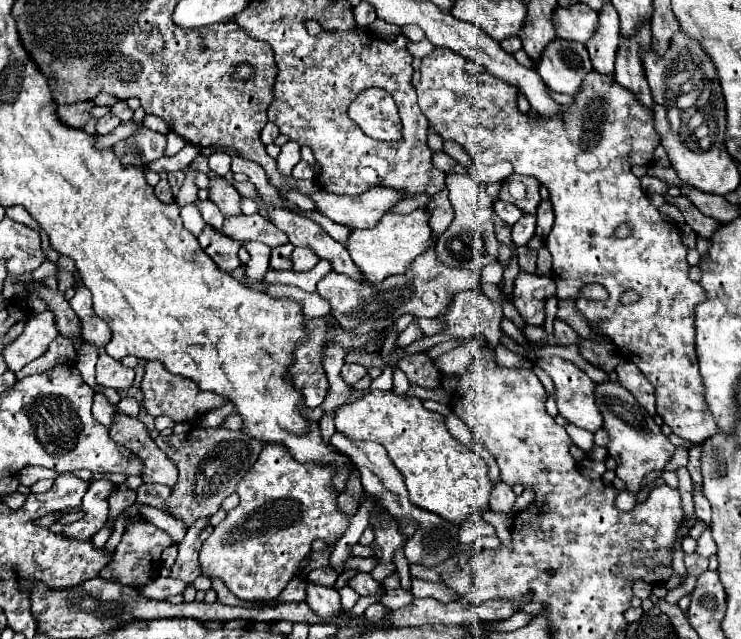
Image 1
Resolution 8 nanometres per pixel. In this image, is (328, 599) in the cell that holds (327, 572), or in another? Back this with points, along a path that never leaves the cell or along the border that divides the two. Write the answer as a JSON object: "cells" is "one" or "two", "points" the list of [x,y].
{"cells":"two","points":[[308,582],[315,583],[316,585],[323,585],[323,587],[333,587]]}

